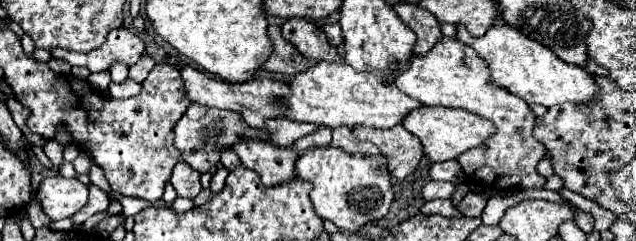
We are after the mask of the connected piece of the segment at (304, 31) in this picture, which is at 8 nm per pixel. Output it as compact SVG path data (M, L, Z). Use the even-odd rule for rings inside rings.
M289 18L283 24L283 38L289 40L305 58L311 60L327 60L327 62L343 62L337 48L325 40L325 34L311 22L301 18Z

